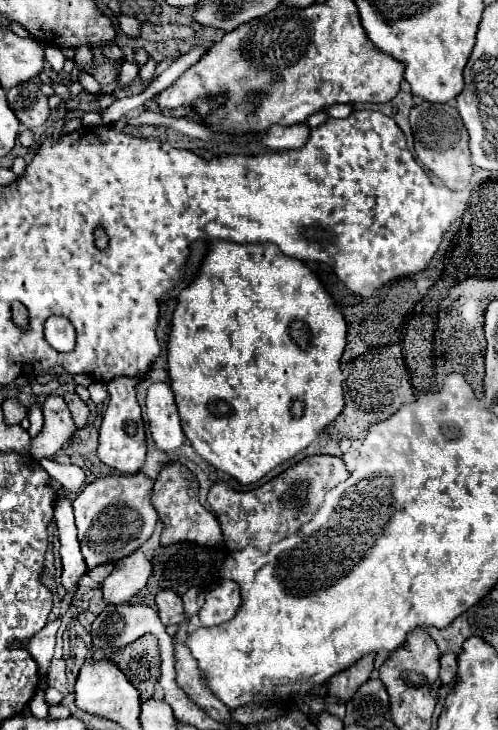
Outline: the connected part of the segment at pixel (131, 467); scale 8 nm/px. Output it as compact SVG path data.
M117 377L107 383L107 391L111 399L103 413L103 421L99 429L97 457L113 469L119 469L123 473L135 473L145 463L145 453L147 453L147 437L145 437L141 407L135 399L135 381L129 377Z

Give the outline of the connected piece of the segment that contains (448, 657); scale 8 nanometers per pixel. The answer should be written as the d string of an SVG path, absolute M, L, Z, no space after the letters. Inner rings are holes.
M445 653L441 657L441 671L439 671L439 679L441 679L441 685L447 685L453 681L457 673L457 655L455 653Z

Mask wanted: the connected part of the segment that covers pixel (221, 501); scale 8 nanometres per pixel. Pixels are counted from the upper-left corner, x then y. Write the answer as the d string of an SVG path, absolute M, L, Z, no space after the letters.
M313 455L295 463L269 483L245 493L237 493L225 483L215 483L209 491L207 501L217 513L229 551L239 551L247 545L253 545L259 551L269 551L269 543L277 543L287 535L297 533L301 525L311 521L327 491L345 481L347 477L349 473L339 457Z

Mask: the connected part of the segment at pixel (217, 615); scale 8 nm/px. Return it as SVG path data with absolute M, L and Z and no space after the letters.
M221 581L207 591L205 605L199 611L199 621L203 627L213 627L229 621L239 609L239 585L235 581Z

